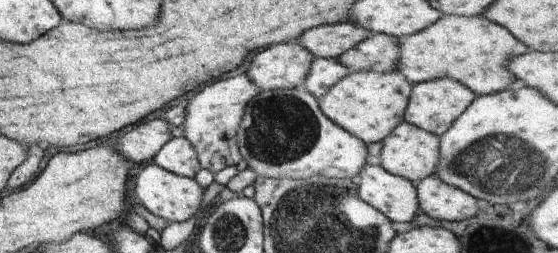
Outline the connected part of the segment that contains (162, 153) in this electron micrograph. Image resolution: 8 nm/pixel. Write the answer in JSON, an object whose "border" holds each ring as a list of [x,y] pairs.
{"border":[[[184,136],[172,137],[158,151],[152,162],[185,177],[194,177],[201,169],[194,145]]]}

